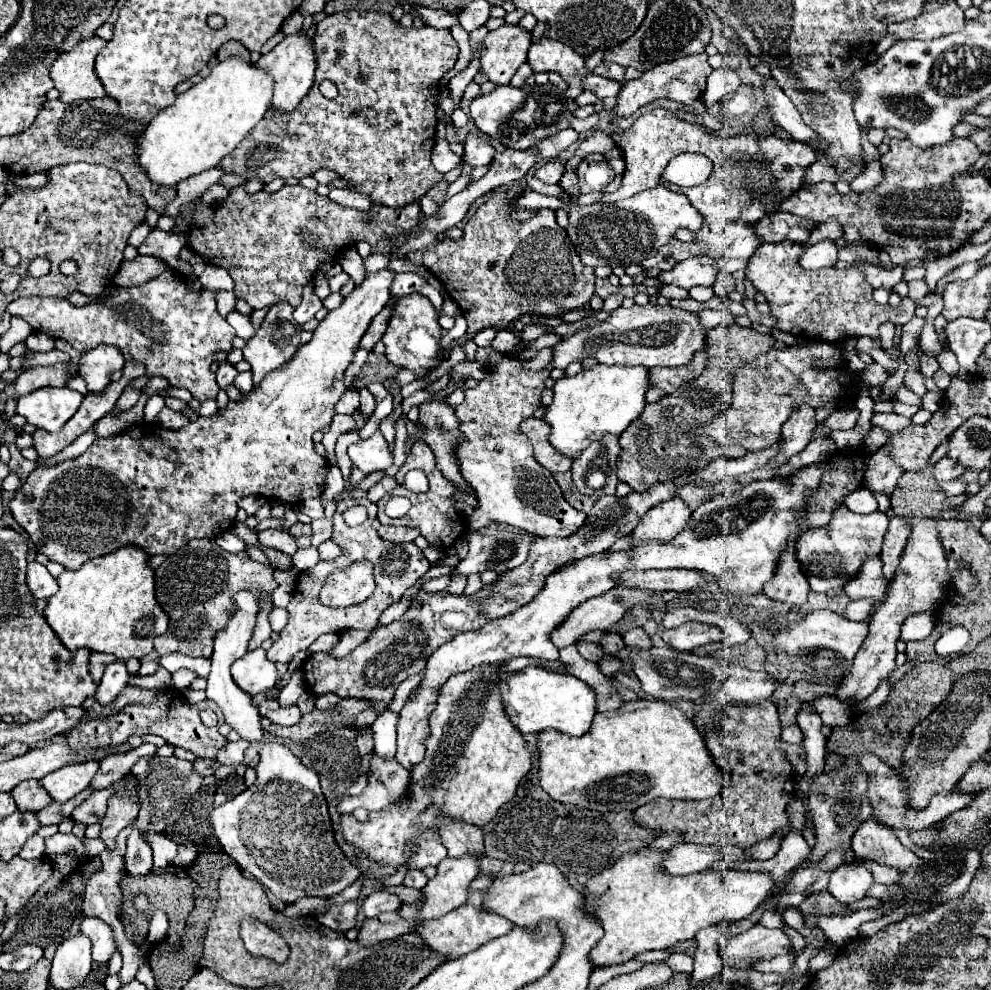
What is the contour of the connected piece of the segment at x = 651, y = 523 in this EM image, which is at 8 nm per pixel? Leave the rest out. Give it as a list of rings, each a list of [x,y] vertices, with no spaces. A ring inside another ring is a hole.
[[[678,496],[660,502],[650,512],[646,512],[642,524],[638,524],[634,530],[634,544],[644,540],[672,540],[684,528],[690,516],[692,510]]]

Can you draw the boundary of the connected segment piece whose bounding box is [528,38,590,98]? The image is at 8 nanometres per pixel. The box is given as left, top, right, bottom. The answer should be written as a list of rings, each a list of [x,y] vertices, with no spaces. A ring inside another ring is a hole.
[[[550,38],[534,42],[528,50],[528,64],[534,72],[558,72],[568,83],[565,96],[576,98],[582,92],[582,80],[590,74],[584,56],[566,48],[566,44]]]

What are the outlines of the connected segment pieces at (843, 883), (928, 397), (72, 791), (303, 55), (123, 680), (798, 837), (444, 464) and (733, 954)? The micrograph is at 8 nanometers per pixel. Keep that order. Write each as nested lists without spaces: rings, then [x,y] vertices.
[[[855,858],[854,862],[842,864],[831,874],[828,892],[842,904],[854,904],[867,897],[868,889],[874,884],[872,874]]]
[[[928,391],[922,398],[921,407],[929,410],[931,413],[936,412],[942,405],[942,394],[936,391]]]
[[[98,762],[72,764],[66,768],[60,768],[58,772],[52,772],[50,776],[44,776],[40,784],[50,792],[50,796],[56,802],[66,802],[90,786],[94,774],[98,772],[98,766],[100,766]]]
[[[298,30],[296,34],[290,34],[284,38],[270,54],[264,54],[258,62],[260,68],[266,68],[276,82],[272,108],[276,110],[292,110],[298,106],[298,102],[306,96],[310,86],[314,84],[314,72],[318,66],[316,50],[314,50],[314,38],[308,34],[308,30]]]
[[[116,660],[110,666],[106,666],[106,672],[102,676],[102,682],[100,682],[94,698],[106,706],[106,704],[114,702],[114,698],[128,686],[128,682],[130,682],[130,674],[126,670],[126,662]]]
[[[790,830],[784,836],[778,854],[772,860],[764,860],[764,862],[750,860],[750,862],[742,862],[742,864],[734,864],[732,868],[750,870],[750,872],[770,872],[774,876],[774,882],[782,884],[786,878],[790,878],[790,872],[794,872],[794,868],[798,868],[798,864],[808,860],[808,854],[810,854],[810,846],[802,838],[802,834],[796,830]]]
[[[444,400],[424,402],[420,406],[420,422],[428,428],[422,440],[428,442],[428,446],[438,456],[438,468],[442,468],[442,474],[448,476],[448,480],[458,482],[460,488],[470,492],[470,486],[462,480],[458,464],[454,460],[454,444],[462,436],[458,432],[458,418],[454,416],[452,406],[444,404]]]
[[[754,924],[750,930],[738,936],[724,936],[720,940],[720,956],[728,966],[744,958],[756,962],[778,954],[788,954],[790,950],[792,940],[784,930],[762,928],[760,924]]]

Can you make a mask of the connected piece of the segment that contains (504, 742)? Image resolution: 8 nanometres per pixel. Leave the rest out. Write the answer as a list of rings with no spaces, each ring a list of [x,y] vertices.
[[[480,664],[468,672],[454,674],[444,684],[438,700],[438,708],[430,718],[432,736],[428,740],[426,760],[410,772],[412,792],[404,808],[390,808],[386,812],[370,812],[368,822],[358,822],[352,814],[342,816],[342,832],[348,842],[358,846],[364,854],[374,858],[376,862],[384,862],[386,866],[408,866],[408,868],[426,868],[438,866],[440,860],[446,858],[446,848],[434,834],[434,820],[438,814],[446,814],[453,820],[468,822],[476,826],[484,826],[490,822],[498,808],[504,806],[514,798],[518,782],[530,772],[532,768],[532,752],[524,734],[512,724],[510,716],[506,714],[506,706],[500,696],[500,674],[502,664]]]

